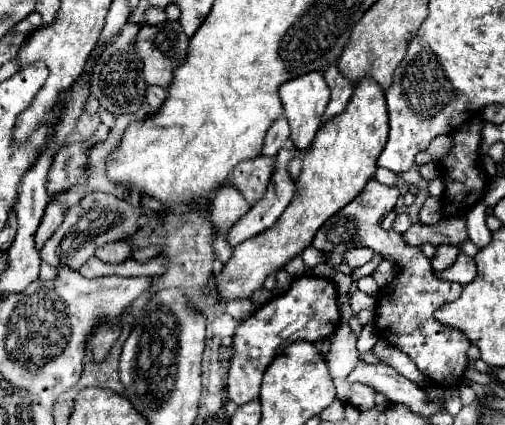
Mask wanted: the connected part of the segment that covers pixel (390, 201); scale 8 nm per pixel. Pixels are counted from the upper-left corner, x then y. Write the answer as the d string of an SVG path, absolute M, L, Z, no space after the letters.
M369 180L363 192L333 214L315 234L313 246L325 254L339 252L345 254L349 248L369 246L383 258L391 260L397 266L397 276L381 290L381 296L387 300L379 300L375 310L375 328L381 338L385 338L391 346L409 354L417 368L425 374L427 380L437 382L441 388L451 388L463 382L465 366L467 366L467 350L469 340L457 328L445 328L441 322L433 318L435 308L443 302L457 300L461 296L463 286L457 282L441 280L435 276L429 258L421 252L419 246L409 246L403 242L403 236L391 230L383 230L381 220L395 208L397 198L401 196L399 188L385 186L377 180Z

